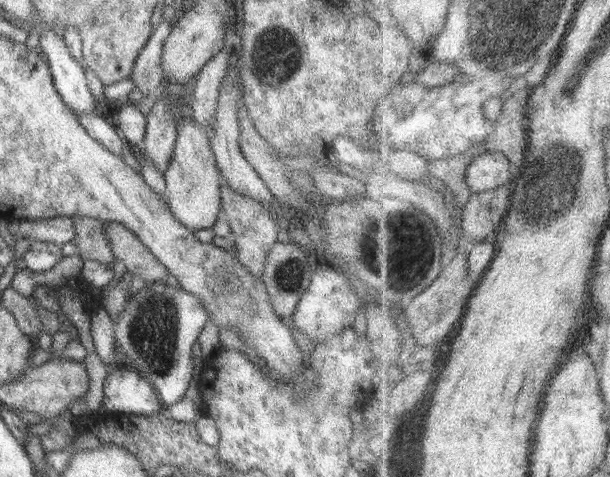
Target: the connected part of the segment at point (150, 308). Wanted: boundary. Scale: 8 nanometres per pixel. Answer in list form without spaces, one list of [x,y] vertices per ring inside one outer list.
[[[169,280],[145,283],[115,316],[117,342],[130,358],[132,367],[155,387],[164,405],[181,401],[191,386],[195,369],[193,345],[209,319],[209,312],[199,297],[172,288]]]

